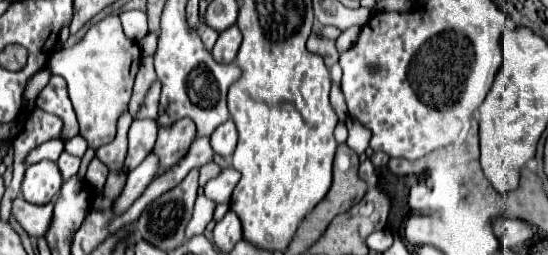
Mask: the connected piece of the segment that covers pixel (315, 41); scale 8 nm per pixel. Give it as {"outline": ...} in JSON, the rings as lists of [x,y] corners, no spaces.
{"outline":[[[313,32],[307,40],[307,48],[321,54],[323,60],[325,60],[325,66],[331,68],[337,60],[339,60],[339,52],[337,52],[337,46],[335,46],[335,40],[329,40],[329,38],[323,38],[319,36],[317,32]]]}

